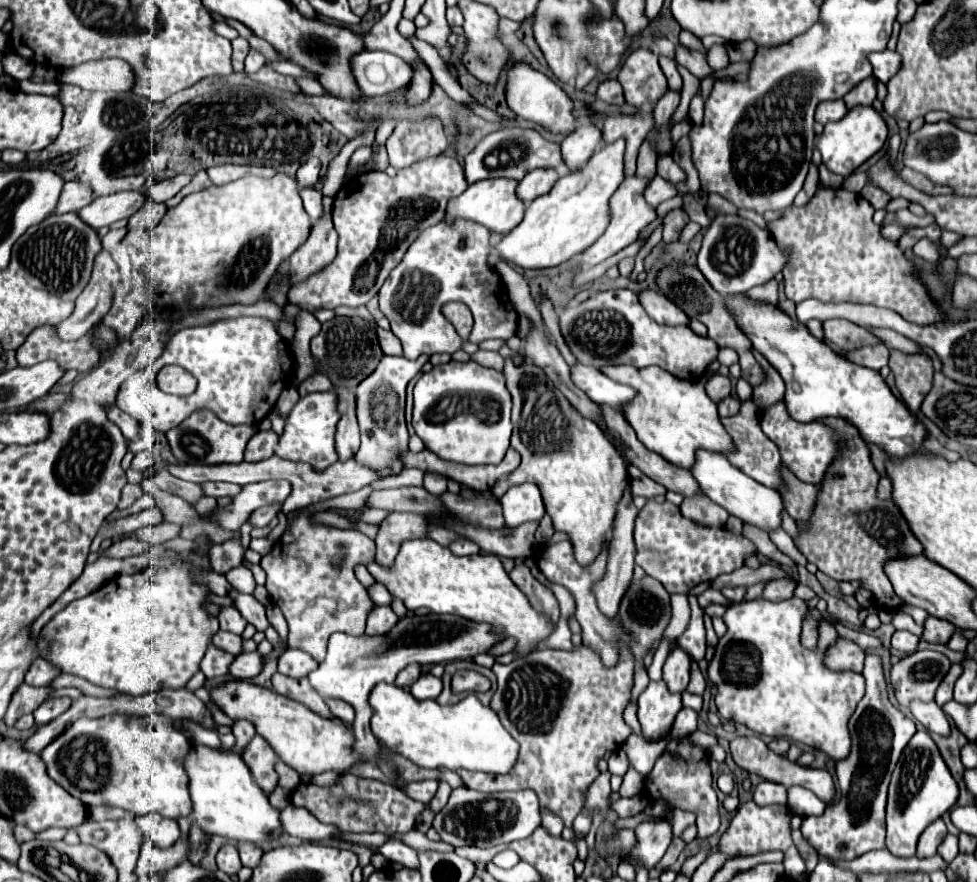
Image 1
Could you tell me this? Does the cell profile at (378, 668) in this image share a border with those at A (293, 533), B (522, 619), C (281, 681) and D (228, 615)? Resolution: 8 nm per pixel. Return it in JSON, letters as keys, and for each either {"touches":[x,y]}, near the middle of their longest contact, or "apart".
{"A":{"touches":[332,634]},"B":{"touches":[469,620]},"C":{"touches":[314,688]},"D":"apart"}

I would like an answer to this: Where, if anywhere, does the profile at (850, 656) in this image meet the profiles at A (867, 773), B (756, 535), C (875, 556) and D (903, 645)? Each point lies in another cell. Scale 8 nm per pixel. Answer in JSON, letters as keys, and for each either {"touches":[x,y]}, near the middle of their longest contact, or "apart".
{"A":{"touches":[862,662]},"B":"apart","C":"apart","D":"apart"}

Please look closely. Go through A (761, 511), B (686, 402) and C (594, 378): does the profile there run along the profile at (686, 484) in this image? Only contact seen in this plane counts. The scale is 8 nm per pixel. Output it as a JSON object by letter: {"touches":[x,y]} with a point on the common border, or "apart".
{"A":{"touches":[697,483]},"B":{"touches":[653,450]},"C":{"touches":[614,408]}}

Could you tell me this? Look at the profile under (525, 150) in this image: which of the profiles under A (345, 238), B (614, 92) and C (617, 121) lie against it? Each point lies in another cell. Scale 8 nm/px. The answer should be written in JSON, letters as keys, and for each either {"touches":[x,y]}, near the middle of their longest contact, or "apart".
{"A":{"touches":[465,177]},"B":"apart","C":"apart"}

